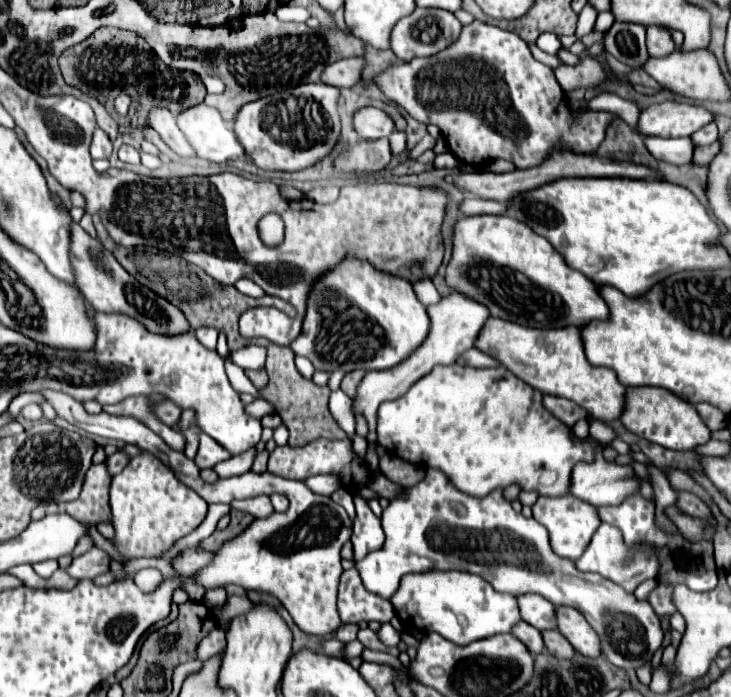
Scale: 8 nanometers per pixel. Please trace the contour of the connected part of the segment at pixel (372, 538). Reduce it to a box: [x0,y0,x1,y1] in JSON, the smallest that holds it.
[352,496,384,562]

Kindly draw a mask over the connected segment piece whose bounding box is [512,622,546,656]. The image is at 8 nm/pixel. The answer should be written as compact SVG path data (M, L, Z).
M526 622L516 624L514 630L512 630L512 634L514 634L522 644L526 644L526 648L528 648L534 656L538 656L540 652L546 650L546 648L544 648L544 640L542 640L542 632L538 632L536 628L528 626Z

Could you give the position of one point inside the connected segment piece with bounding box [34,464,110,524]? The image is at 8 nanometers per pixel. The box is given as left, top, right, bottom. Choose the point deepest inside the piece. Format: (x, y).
(92, 506)

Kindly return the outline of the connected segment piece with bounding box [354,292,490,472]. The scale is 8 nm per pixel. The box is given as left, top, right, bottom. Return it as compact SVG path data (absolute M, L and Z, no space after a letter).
M450 292L446 298L440 300L440 304L428 306L428 316L430 316L430 334L424 340L424 344L404 362L400 362L396 368L390 370L380 370L380 372L368 372L364 376L364 380L358 386L358 396L354 400L354 410L362 412L368 420L368 428L371 432L371 443L368 443L365 461L369 469L373 472L378 470L379 457L375 451L376 443L376 426L378 406L384 400L394 400L398 396L402 396L416 380L420 380L422 376L426 376L434 366L450 366L456 364L456 360L470 348L474 348L474 342L480 334L480 330L484 328L490 312L488 308L484 308L484 304L472 300L470 296L464 296L460 292Z

